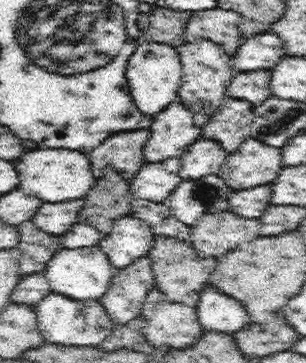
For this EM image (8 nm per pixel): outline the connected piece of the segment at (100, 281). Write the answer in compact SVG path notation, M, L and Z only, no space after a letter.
M99 244L74 249L63 247L50 259L44 269L52 292L73 300L100 300L101 296L109 290L115 271L107 253L103 252Z

